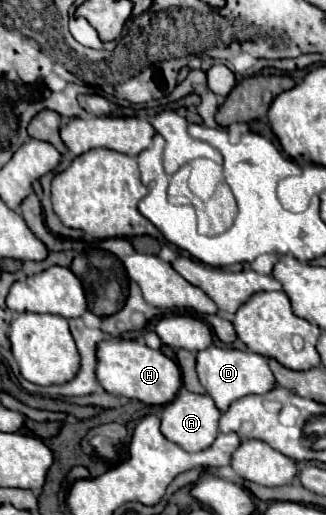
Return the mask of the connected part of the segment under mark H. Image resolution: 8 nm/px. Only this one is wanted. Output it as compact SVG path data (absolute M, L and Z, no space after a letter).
M108 338L96 344L96 380L106 392L124 398L138 398L144 404L166 404L174 400L182 384L176 362L172 362L160 350L152 350L146 344L122 338Z

